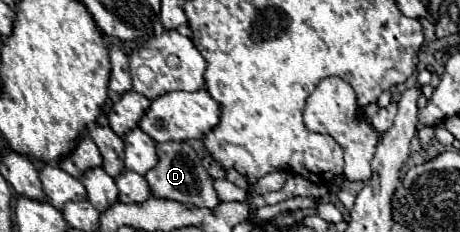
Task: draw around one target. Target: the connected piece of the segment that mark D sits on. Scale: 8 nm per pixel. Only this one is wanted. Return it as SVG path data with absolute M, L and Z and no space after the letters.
M173 141L157 143L157 157L159 163L145 175L153 197L165 197L165 199L189 203L195 207L209 207L209 209L219 205L219 197L209 181L207 171L201 165L201 159L187 143L173 143Z

